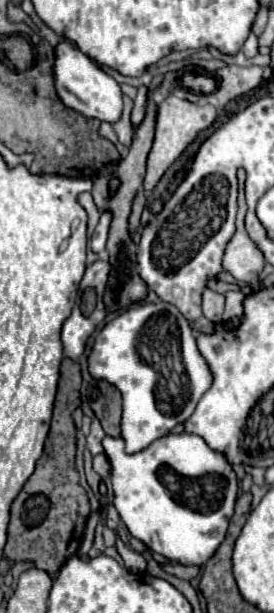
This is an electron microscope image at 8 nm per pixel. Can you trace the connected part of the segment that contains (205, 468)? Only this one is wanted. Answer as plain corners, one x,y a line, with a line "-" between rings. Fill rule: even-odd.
190,432
166,434
136,454
126,454
122,438
106,436
102,446
110,460
114,506
130,534
170,562
202,566
212,558
238,496
238,478
226,456
-
212,530
218,530
218,536
212,536

